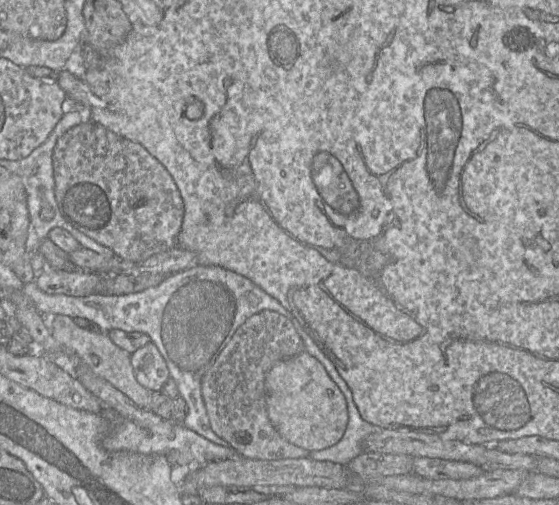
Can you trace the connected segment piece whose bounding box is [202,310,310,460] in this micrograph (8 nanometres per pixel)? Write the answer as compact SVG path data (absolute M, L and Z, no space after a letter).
M271 310L249 317L202 378L202 397L211 428L239 456L260 460L309 457L309 451L280 435L269 420L266 405L267 373L277 362L305 351L294 321L294 317Z

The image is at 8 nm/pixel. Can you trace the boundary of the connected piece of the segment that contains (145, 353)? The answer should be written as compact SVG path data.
M150 342L131 354L130 359L139 384L152 392L162 391L170 373L157 346Z

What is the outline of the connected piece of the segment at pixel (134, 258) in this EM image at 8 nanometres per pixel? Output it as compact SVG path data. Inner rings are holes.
M86 120L70 128L57 139L53 152L53 172L55 197L64 219L78 231L92 238L99 244L110 248L120 259L140 263L154 254L178 247L177 237L181 230L184 216L184 202L181 193L165 166L152 156L141 144L115 134L99 123Z

